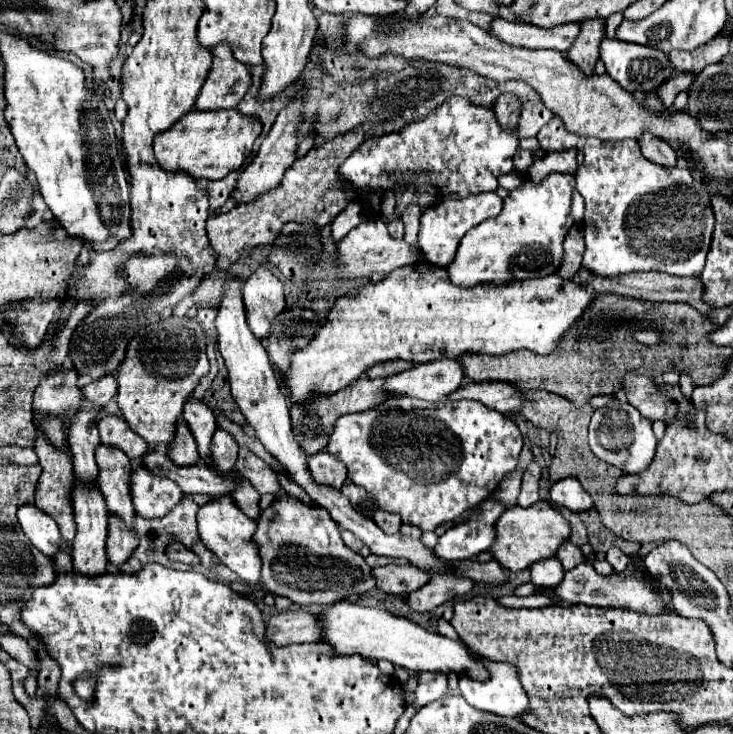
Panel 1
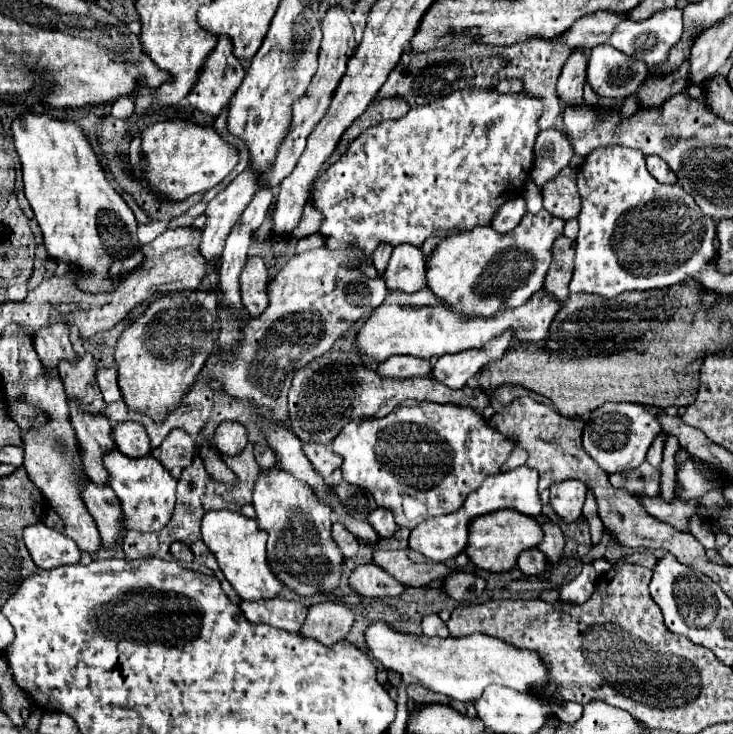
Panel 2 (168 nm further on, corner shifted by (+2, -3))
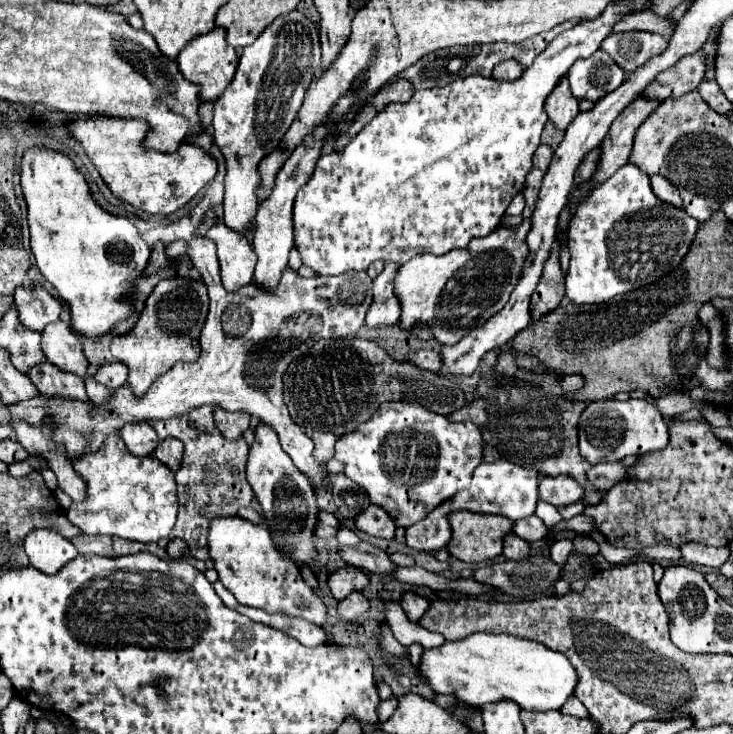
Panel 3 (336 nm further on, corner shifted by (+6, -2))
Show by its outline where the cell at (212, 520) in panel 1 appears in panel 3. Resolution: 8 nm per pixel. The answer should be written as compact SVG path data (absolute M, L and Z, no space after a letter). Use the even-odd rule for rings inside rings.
M238 515L216 517L208 527L208 551L218 571L220 583L242 603L266 609L268 613L288 613L322 625L326 609L318 595L304 583L300 567L284 559L264 525L254 525Z

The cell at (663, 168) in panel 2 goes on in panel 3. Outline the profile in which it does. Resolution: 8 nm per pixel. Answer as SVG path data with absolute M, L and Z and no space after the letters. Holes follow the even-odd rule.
M652 175L652 177L650 177L650 183L652 183L652 191L654 191L662 201L682 207L682 199L680 199L676 187L674 187L668 179L664 179L662 175Z

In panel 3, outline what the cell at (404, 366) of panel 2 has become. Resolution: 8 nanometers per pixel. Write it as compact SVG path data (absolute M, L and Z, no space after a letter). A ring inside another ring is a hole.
M420 349L416 353L410 353L408 359L412 365L420 367L420 369L426 369L426 371L440 371L440 353L434 351L434 349Z

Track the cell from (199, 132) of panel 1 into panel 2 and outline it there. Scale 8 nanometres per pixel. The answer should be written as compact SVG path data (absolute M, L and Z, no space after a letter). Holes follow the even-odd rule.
M166 120L148 126L140 136L140 158L138 162L120 162L120 168L136 180L146 180L154 196L160 200L182 202L192 194L208 192L220 184L230 170L238 164L238 152L234 146L224 142L212 126L200 126L188 120Z

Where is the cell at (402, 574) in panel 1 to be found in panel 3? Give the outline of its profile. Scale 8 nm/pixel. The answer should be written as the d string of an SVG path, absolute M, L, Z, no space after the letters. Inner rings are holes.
M346 565L342 569L336 569L328 577L328 585L332 589L332 595L336 599L342 599L354 591L364 591L368 587L370 579L366 573L362 573L358 567Z

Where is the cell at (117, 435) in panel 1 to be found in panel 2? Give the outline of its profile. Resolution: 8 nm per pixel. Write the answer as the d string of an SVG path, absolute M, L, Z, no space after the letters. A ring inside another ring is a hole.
M120 422L112 428L112 438L118 450L130 458L146 456L152 450L150 438L140 422Z

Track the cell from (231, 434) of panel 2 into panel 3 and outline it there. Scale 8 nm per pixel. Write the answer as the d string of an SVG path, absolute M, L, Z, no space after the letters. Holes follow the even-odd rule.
M218 407L214 411L214 423L220 429L224 439L234 441L234 439L240 439L242 433L250 427L250 415L232 413L232 411L224 411L224 409Z

